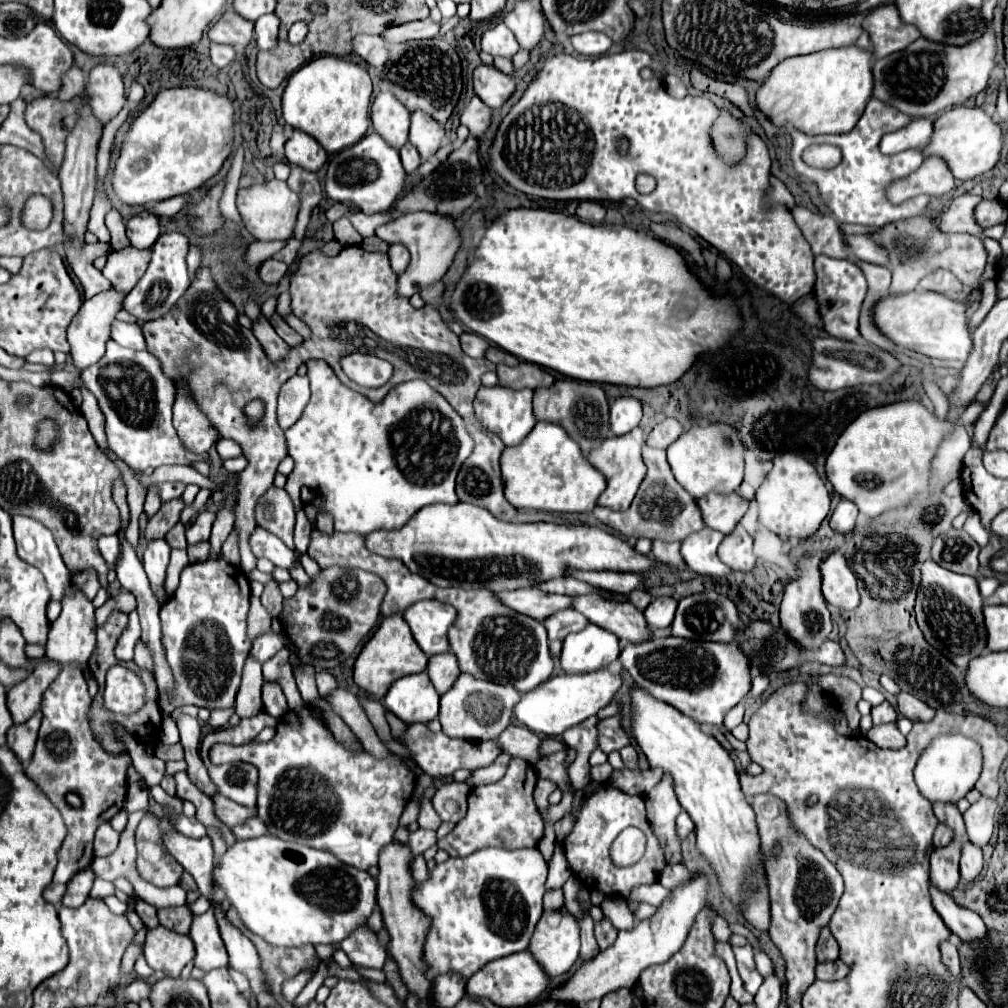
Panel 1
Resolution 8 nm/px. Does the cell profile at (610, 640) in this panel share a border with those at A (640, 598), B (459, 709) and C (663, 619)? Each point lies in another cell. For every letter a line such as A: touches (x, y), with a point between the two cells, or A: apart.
A: apart
B: apart
C: apart

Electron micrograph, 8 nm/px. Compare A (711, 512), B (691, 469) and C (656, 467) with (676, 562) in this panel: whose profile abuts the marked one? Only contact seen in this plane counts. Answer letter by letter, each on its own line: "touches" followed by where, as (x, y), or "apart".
A: apart
B: apart
C: touches (666, 541)

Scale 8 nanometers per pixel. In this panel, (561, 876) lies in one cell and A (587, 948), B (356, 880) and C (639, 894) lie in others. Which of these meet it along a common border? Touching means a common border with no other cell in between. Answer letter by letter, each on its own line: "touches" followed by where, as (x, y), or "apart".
A: apart
B: apart
C: apart

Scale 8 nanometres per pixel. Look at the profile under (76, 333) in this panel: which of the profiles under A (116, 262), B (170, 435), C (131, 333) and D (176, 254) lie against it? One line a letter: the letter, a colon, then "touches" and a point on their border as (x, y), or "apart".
A: touches (119, 289)
B: touches (99, 359)
C: touches (110, 328)
D: touches (124, 300)

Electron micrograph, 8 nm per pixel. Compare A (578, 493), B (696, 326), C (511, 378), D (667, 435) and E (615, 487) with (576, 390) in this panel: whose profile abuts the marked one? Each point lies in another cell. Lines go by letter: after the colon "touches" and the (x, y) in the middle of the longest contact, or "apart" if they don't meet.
A: touches (566, 433)
B: touches (584, 380)
C: touches (544, 386)
D: apart
E: touches (600, 444)

